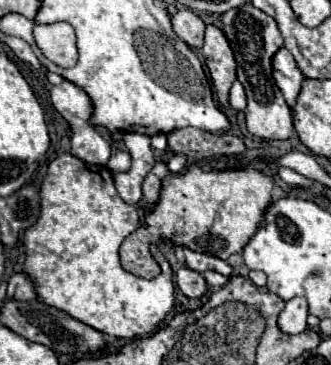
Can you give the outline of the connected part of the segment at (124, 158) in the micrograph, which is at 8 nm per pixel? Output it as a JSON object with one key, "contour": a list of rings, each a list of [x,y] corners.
{"contour":[[[116,151],[116,153],[108,159],[106,167],[108,167],[110,171],[116,171],[116,173],[128,171],[128,169],[130,169],[130,153],[128,153],[128,151]]]}

